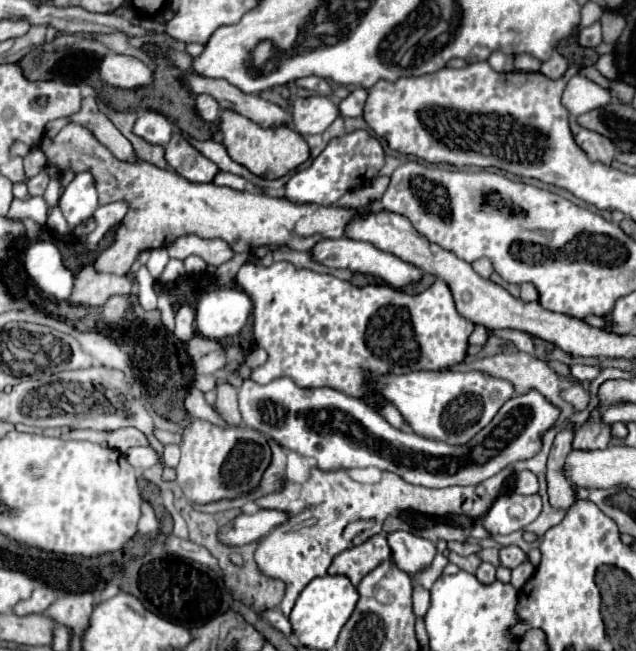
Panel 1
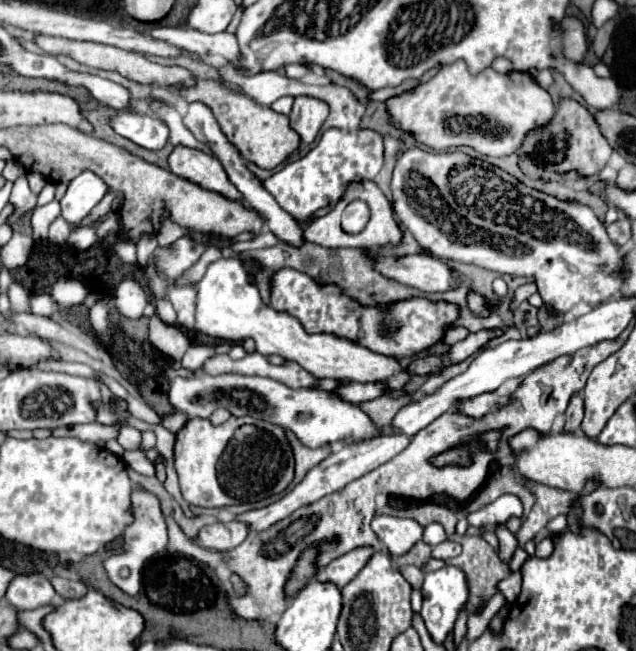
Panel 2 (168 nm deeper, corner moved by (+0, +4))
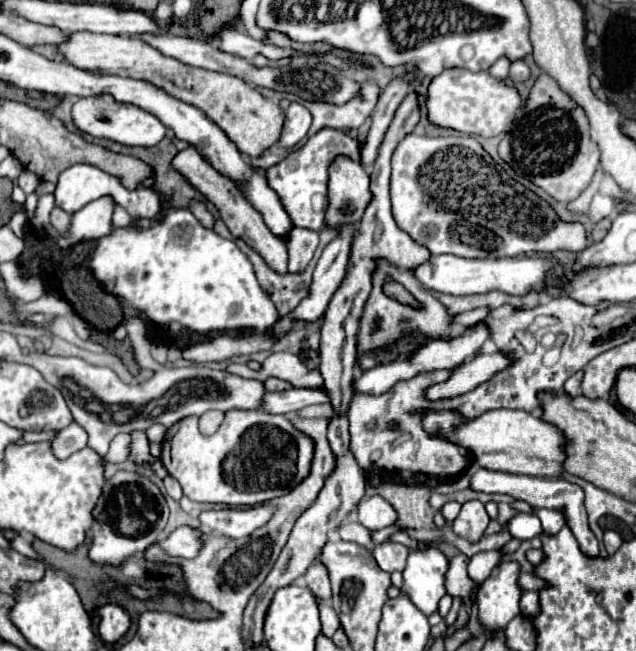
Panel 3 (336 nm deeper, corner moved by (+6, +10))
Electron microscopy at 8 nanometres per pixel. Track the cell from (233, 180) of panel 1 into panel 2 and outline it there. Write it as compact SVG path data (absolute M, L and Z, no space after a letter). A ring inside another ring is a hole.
M326 129L318 145L306 157L286 163L278 173L264 181L264 187L284 211L288 211L290 215L294 215L294 219L308 225L312 223L312 215L318 209L336 203L342 197L342 191L346 191L346 183L350 183L350 179L374 179L382 169L382 161L384 147L380 133L370 129Z

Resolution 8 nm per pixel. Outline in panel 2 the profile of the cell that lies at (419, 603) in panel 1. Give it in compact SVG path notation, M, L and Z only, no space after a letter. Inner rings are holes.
M406 565L400 569L402 577L414 587L414 589L420 589L422 587L422 579L424 579L424 573L416 567L416 565Z

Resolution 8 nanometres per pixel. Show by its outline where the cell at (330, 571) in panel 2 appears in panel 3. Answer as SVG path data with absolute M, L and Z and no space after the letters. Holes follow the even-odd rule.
M320 561L314 563L314 565L308 569L308 573L304 575L304 583L312 589L312 593L314 593L318 599L322 599L322 601L330 599L332 593L330 593L328 569L326 569L326 565L320 565Z

